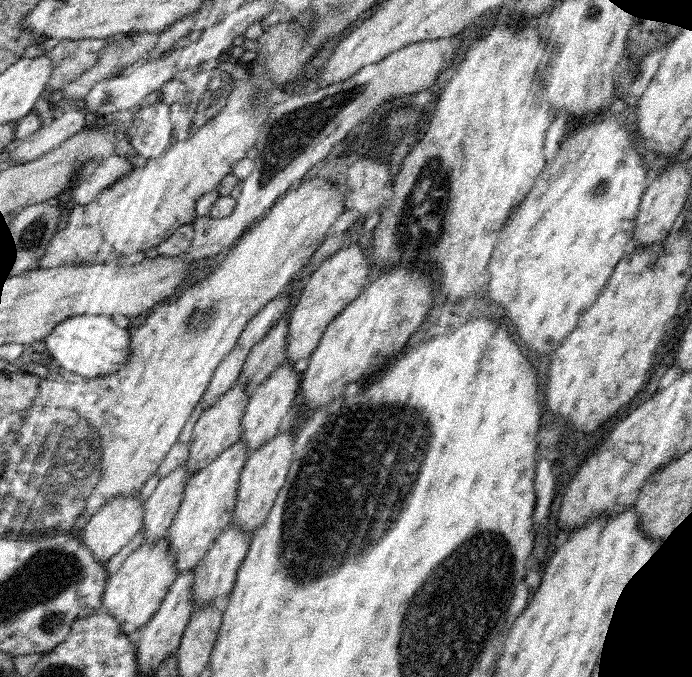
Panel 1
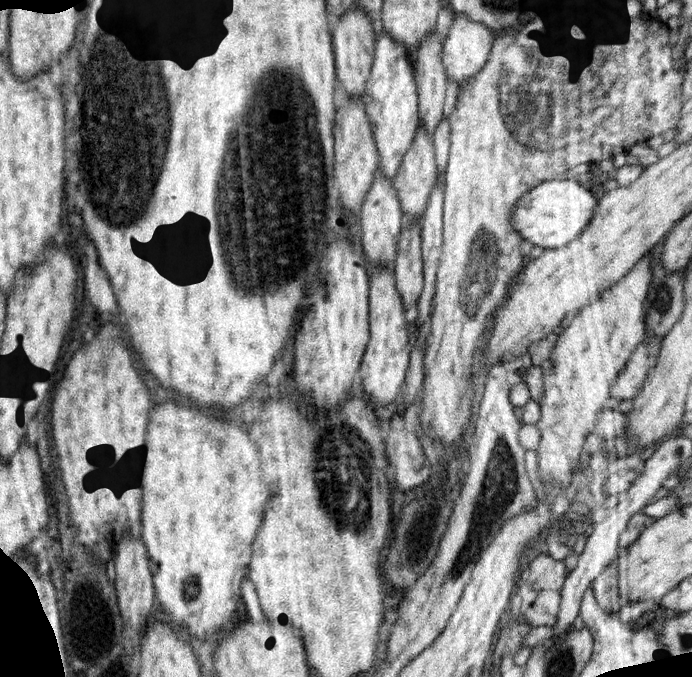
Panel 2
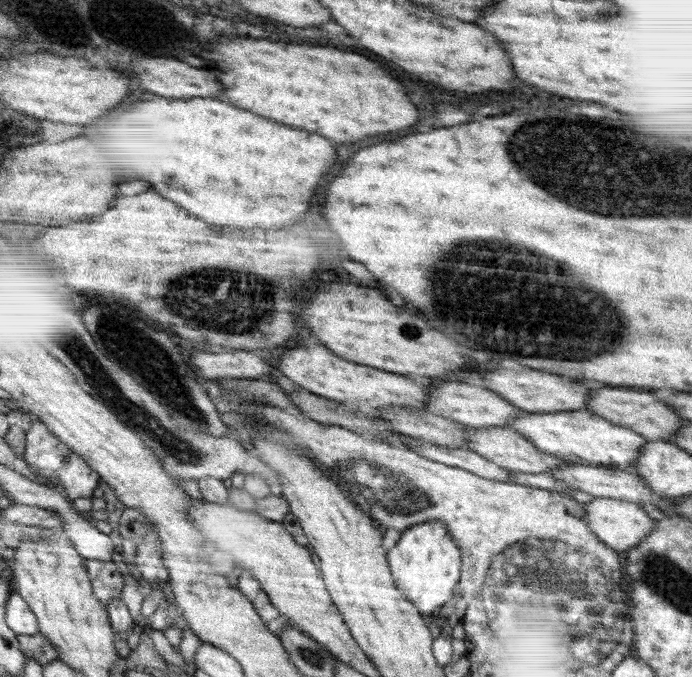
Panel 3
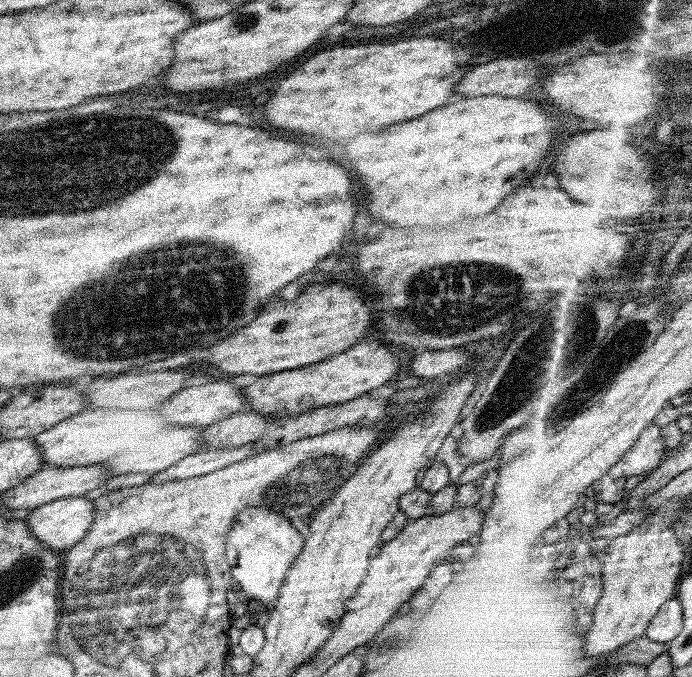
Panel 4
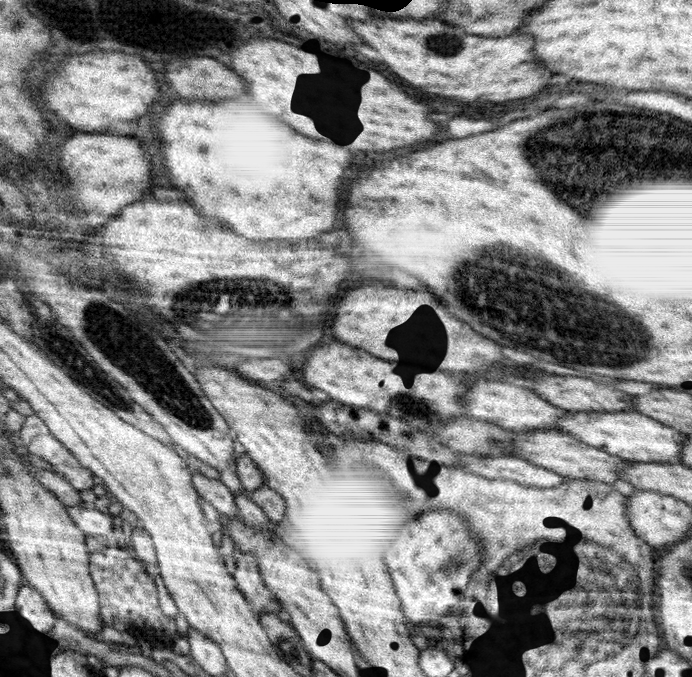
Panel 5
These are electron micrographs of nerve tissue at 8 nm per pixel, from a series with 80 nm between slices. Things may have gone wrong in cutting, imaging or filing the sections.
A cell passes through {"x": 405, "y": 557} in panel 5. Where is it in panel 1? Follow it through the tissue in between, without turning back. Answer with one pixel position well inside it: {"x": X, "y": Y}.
{"x": 93, "y": 347}

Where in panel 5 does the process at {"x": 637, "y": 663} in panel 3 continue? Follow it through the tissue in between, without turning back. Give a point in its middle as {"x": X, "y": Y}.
{"x": 670, "y": 669}

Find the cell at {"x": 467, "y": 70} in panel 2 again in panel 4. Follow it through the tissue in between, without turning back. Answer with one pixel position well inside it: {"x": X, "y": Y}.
{"x": 59, "y": 524}

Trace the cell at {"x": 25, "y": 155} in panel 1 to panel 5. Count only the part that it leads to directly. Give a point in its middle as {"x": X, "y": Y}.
{"x": 209, "y": 656}

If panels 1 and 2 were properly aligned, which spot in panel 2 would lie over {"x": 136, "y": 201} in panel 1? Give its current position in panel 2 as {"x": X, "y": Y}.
{"x": 599, "y": 368}

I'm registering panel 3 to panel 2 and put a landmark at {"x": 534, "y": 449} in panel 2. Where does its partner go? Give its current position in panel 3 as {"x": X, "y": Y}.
{"x": 198, "y": 489}

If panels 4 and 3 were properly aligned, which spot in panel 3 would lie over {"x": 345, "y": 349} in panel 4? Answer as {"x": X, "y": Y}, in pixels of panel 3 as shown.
{"x": 347, "y": 354}

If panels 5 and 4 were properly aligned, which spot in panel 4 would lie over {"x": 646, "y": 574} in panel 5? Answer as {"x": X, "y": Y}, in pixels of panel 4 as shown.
{"x": 62, "y": 580}

